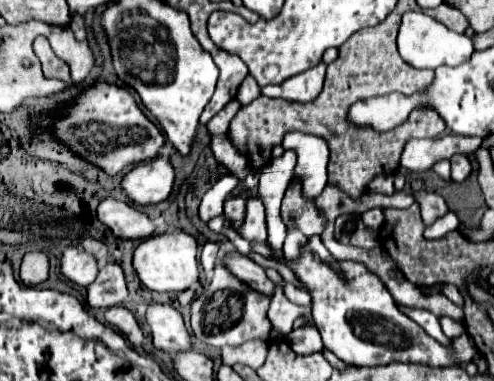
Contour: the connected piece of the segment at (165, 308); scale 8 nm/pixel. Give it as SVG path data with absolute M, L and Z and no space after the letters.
M150 304L144 322L150 326L156 348L172 352L190 348L190 334L184 326L184 320L170 304Z

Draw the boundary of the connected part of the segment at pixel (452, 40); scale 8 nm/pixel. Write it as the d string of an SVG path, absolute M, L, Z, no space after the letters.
M406 12L402 16L400 32L398 32L398 50L400 56L414 68L438 68L438 66L458 66L470 58L474 52L472 40L466 34L458 34L448 30L444 24L432 20L424 12Z

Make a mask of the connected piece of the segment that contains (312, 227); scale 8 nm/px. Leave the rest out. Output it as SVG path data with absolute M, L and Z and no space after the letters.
M294 184L286 190L286 196L282 200L282 218L284 218L286 226L294 224L306 236L322 234L322 230L324 230L324 218L318 216L314 200L302 198L298 184Z

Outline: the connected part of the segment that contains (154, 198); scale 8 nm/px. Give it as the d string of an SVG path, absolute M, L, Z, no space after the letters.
M154 158L150 164L134 166L120 182L122 192L136 206L158 204L172 192L174 174L168 158Z

